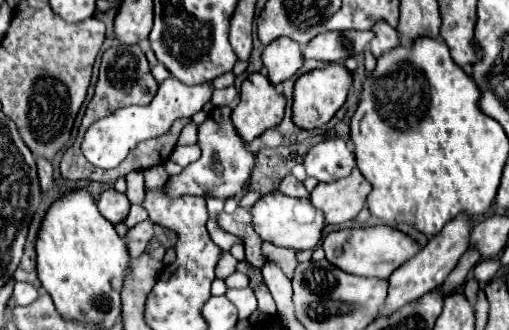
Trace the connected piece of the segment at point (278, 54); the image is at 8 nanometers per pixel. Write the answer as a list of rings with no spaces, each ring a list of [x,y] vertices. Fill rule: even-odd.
[[[280,37],[264,49],[262,61],[268,69],[268,79],[274,85],[278,85],[278,83],[290,79],[302,67],[302,63],[304,63],[302,47],[288,37]]]

